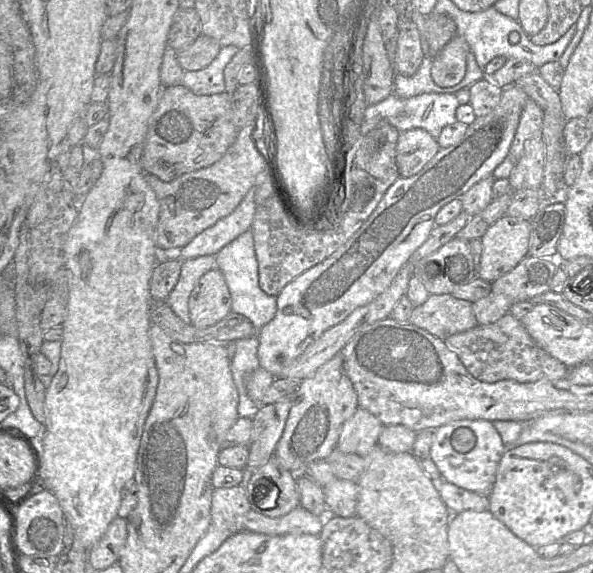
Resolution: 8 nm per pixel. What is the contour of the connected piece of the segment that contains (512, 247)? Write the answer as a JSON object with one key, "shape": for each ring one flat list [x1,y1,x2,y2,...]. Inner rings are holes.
{"shape":[[504,215,481,237,482,253,477,276,493,282,528,255,530,221]]}

